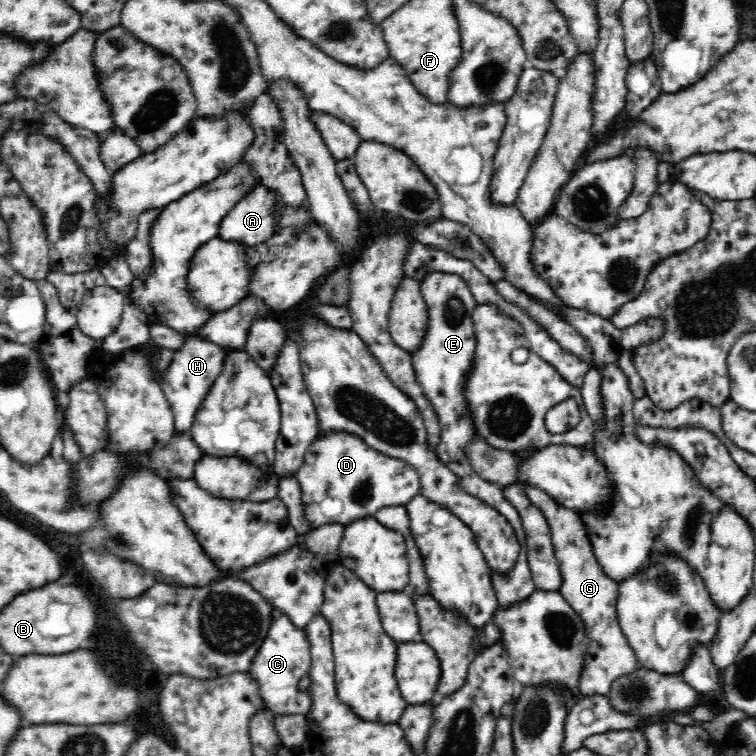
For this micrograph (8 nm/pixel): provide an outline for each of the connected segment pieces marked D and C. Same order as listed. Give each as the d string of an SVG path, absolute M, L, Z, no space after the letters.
M344 429L319 433L305 452L303 464L296 472L302 491L306 517L312 528L327 524L343 524L366 515L374 515L384 506L405 506L420 493L420 479L416 469L406 461L389 457L370 447L362 437Z
M274 610L268 634L248 670L256 679L265 704L270 704L267 709L276 715L310 715L313 710L312 691L307 685L310 666L312 655L305 630L293 625L279 610Z

